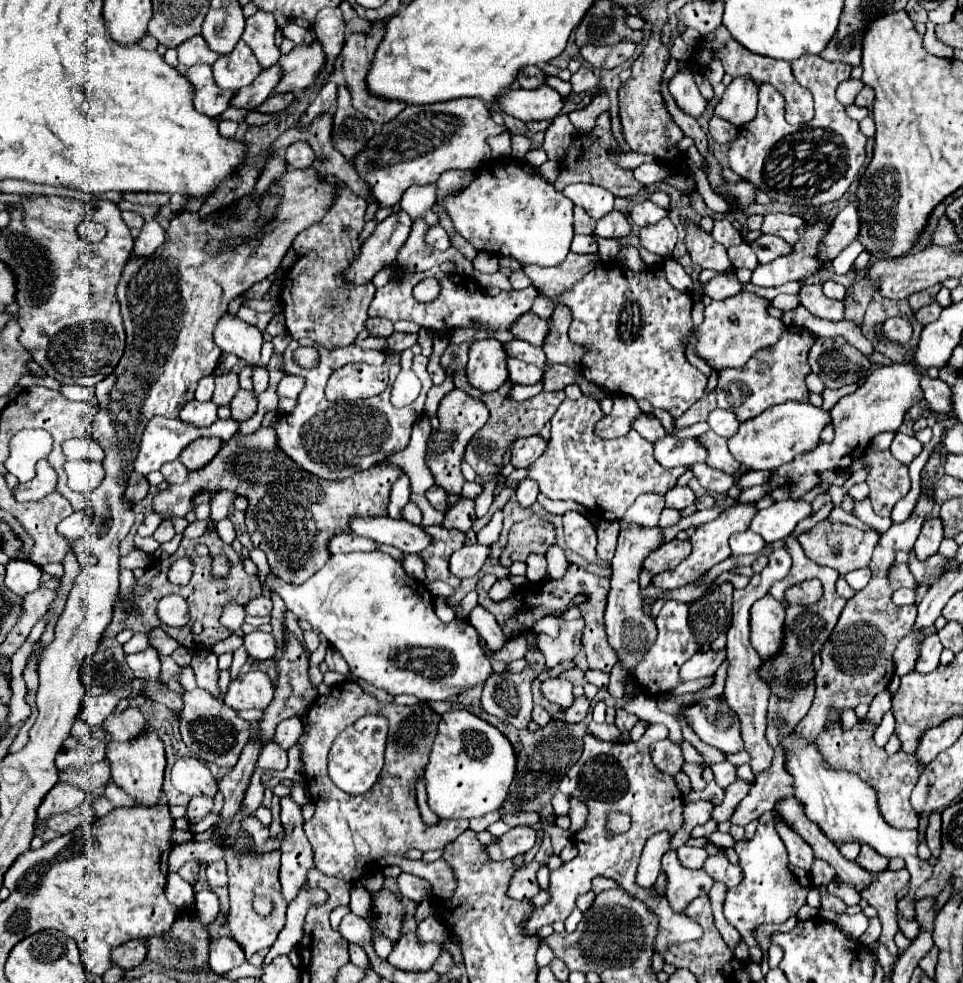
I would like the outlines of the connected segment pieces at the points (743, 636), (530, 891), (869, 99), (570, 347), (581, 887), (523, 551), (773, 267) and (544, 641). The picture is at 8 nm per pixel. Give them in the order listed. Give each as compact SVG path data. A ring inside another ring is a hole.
M786 545L778 547L772 555L770 555L770 563L766 565L766 569L758 575L754 575L748 583L746 589L734 591L734 617L732 617L732 625L728 629L728 659L730 659L730 669L728 669L728 679L726 679L726 689L724 689L724 697L728 707L738 715L740 725L742 725L742 737L746 743L746 751L752 755L750 767L754 771L754 775L758 775L760 771L764 771L774 757L774 749L768 745L766 737L764 737L764 729L766 729L766 707L768 707L768 697L770 697L770 687L760 679L758 675L758 667L762 663L760 655L754 651L752 643L750 643L750 607L754 601L758 601L760 597L764 597L770 589L772 583L784 579L788 575L792 567L792 559L790 553L786 551Z
M532 861L528 867L522 867L516 871L512 883L510 883L510 889L508 889L508 895L514 897L514 899L524 899L524 897L534 897L540 889L534 889L534 873L540 869L542 863L538 861Z
M864 87L858 95L856 95L856 101L854 101L856 105L860 105L860 107L872 107L872 103L874 103L874 89L872 87Z
M556 305L552 313L552 327L544 343L544 353L548 357L548 365L562 363L568 367L578 367L582 355L586 353L586 347L578 347L576 343L570 341L568 337L568 327L570 327L570 309L566 305Z
M651 724L642 738L636 743L628 741L602 741L596 739L594 735L586 733L584 735L584 753L578 759L578 763L562 777L560 781L560 791L568 797L576 797L588 807L588 821L582 831L574 835L574 841L578 843L578 857L572 861L563 863L558 871L550 873L550 893L552 899L544 907L536 907L534 915L526 923L526 931L532 935L542 927L542 925L552 925L554 921L566 921L568 915L576 907L576 899L592 889L592 879L598 875L610 877L618 881L634 899L644 901L650 911L654 911L660 919L658 923L658 935L654 939L654 951L664 957L666 947L672 947L674 943L684 943L684 941L698 941L702 939L702 927L694 923L690 917L680 917L674 913L668 905L668 901L662 895L656 895L650 889L640 889L634 883L636 877L636 867L640 861L640 853L644 849L644 843L660 833L676 833L684 825L684 803L682 803L682 793L676 787L676 781L672 775L660 771L650 755L650 745L656 741L665 739L668 736L668 729L662 724ZM612 811L626 813L632 819L632 825L628 831L618 833L618 835L608 835L606 831L606 815ZM666 927L676 927L674 931L666 931Z
M530 517L510 527L508 545L500 555L500 563L510 567L514 561L526 561L530 553L546 553L550 545L554 545L554 525L544 519Z
M810 223L810 229L794 245L794 253L788 257L778 257L766 265L758 265L752 271L752 285L758 287L778 287L786 281L800 281L820 269L814 261L818 253L818 241L828 231L828 223Z
M576 619L576 621L566 621L556 639L544 633L538 637L538 647L546 659L548 669L560 665L562 661L572 661L578 655L578 651L582 649L582 629L584 629L584 619Z

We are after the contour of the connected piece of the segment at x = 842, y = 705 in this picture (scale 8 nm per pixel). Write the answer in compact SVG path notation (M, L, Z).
M934 451L922 469L922 491L916 499L916 505L910 513L910 517L904 523L892 525L886 533L880 535L880 543L872 555L872 579L870 583L858 591L852 599L848 599L838 625L834 627L834 633L826 641L822 649L822 669L816 675L816 697L808 711L808 715L796 725L794 735L814 741L822 731L826 731L830 723L830 713L838 711L844 713L846 707L856 707L858 703L870 703L880 691L884 691L890 685L890 679L894 675L894 649L900 643L900 639L912 629L916 619L916 605L910 607L896 607L892 603L892 585L890 585L890 567L894 565L898 551L912 551L914 541L920 533L922 523L928 519L934 499L924 491L924 487L930 485L930 479L936 477L938 465L942 461L942 455Z

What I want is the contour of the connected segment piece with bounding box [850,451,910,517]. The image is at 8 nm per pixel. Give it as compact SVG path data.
M866 451L866 455L855 459L850 468L855 471L866 466L870 466L866 483L874 513L881 517L890 517L896 501L900 501L910 491L908 467L894 459L890 451Z

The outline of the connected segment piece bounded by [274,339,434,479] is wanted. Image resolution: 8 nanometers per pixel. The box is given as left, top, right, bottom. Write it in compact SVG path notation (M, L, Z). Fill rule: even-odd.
M298 339L298 341L292 341L282 355L284 357L282 368L286 375L304 375L304 379L306 379L306 387L298 395L294 411L280 417L274 425L278 449L282 449L294 463L298 463L298 467L302 467L304 471L318 475L322 479L348 479L350 475L366 471L378 463L384 463L394 453L406 449L406 445L410 443L414 423L422 415L426 391L434 385L426 371L428 361L430 361L428 357L420 355L420 357L412 359L412 371L422 381L422 393L408 407L396 409L390 403L390 387L392 387L396 375L400 373L400 365L390 367L388 389L372 399L358 399L358 401L348 401L348 403L328 403L328 399L324 395L324 387L326 387L326 381L332 375L332 371L340 369L344 363L358 363L358 361L368 363L368 365L382 365L384 355L378 351L362 351L356 344L338 347L338 349L330 351L330 349L320 347L312 339ZM300 347L314 347L320 355L318 365L314 365L312 369L300 367L292 357L294 351Z

